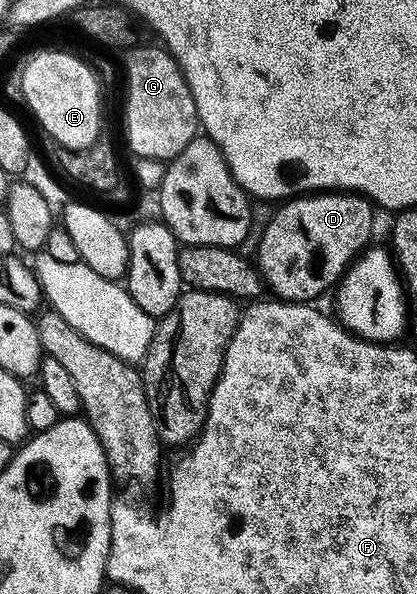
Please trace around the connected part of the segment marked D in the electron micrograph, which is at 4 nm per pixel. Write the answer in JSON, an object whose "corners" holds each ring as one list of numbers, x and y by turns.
{"corners":[[319,192,319,193,305,193,298,194,290,199,283,201,276,209,271,218,264,234,262,234,262,240,260,240,258,253,256,255,256,267,265,284,265,287,273,297,281,300,284,303,311,303,315,301,314,298,318,297,322,292,331,289,332,285,335,285,341,276,344,275,345,269,348,265,369,247,370,241,368,240,372,236,372,227,376,224,376,215,378,215,377,209,374,207,371,200,367,196,360,196,357,192]]}

